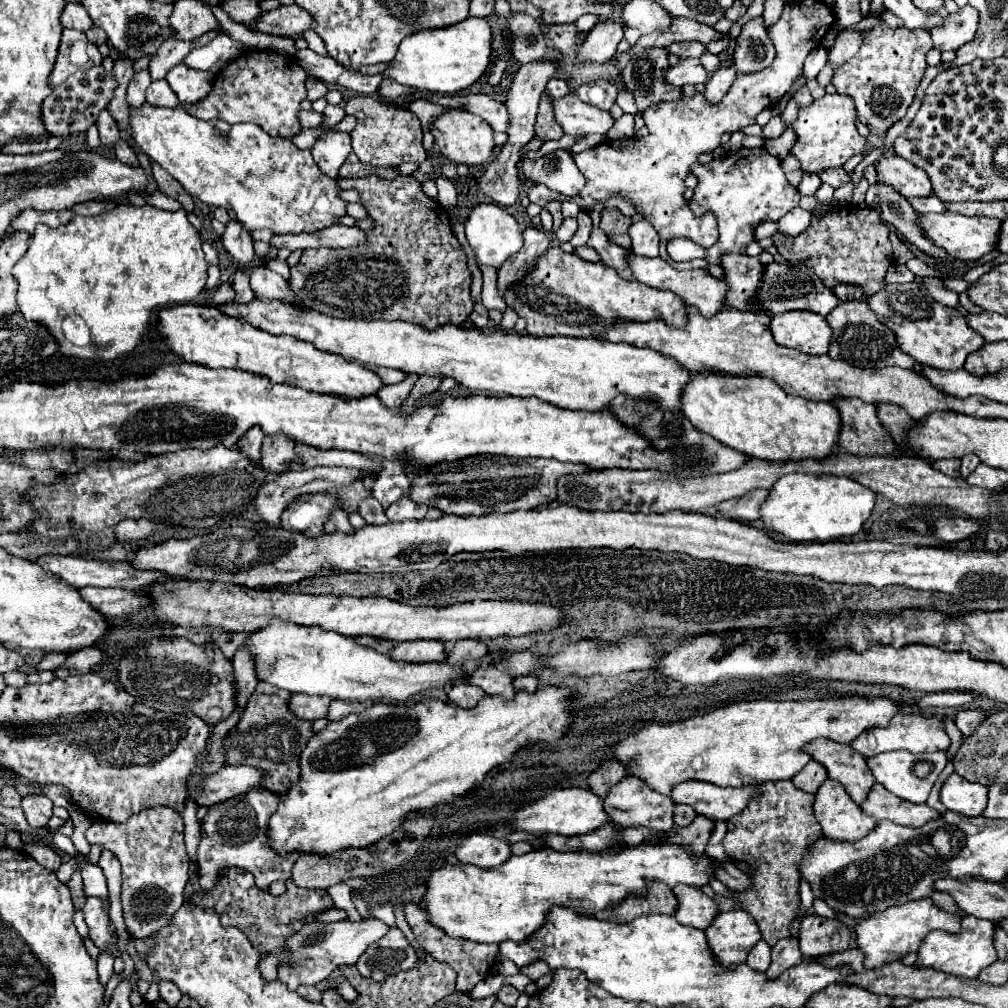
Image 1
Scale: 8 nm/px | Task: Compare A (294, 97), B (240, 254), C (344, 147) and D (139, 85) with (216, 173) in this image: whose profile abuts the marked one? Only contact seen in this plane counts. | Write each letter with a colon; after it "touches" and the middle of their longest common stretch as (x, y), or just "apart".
A: touches (234, 123)
B: touches (241, 224)
C: touches (319, 167)
D: touches (137, 107)

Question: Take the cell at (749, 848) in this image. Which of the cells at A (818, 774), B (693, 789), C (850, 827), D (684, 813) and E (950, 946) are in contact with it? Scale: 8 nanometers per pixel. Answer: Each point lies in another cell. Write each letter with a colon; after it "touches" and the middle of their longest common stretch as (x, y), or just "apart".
A: touches (801, 789)
B: touches (744, 805)
C: touches (815, 816)
D: apart
E: apart

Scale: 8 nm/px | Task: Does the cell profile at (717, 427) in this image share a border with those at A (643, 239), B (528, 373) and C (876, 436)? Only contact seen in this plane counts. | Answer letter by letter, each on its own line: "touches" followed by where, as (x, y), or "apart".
A: apart
B: touches (681, 392)
C: touches (840, 422)

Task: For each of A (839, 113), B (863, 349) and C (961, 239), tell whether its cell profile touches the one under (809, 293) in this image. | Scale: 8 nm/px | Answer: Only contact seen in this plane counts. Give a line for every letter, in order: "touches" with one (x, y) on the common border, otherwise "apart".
A: apart
B: touches (833, 308)
C: apart

